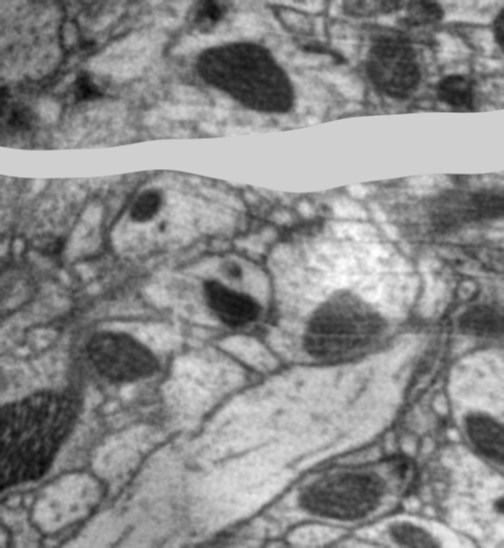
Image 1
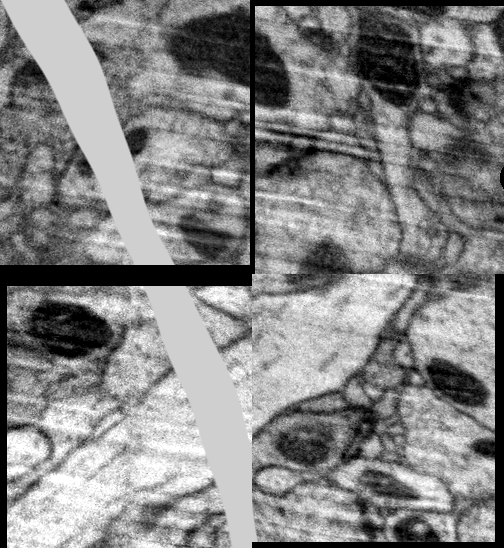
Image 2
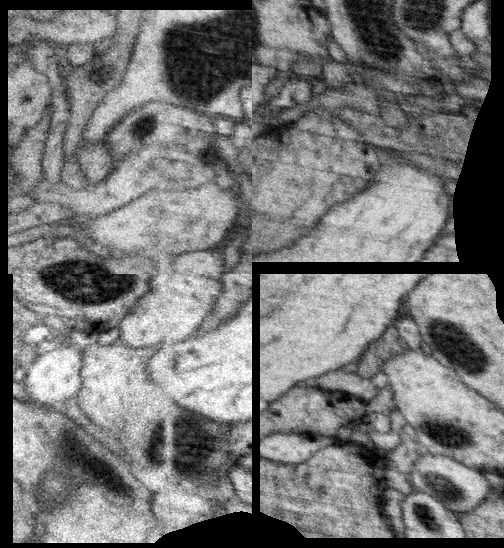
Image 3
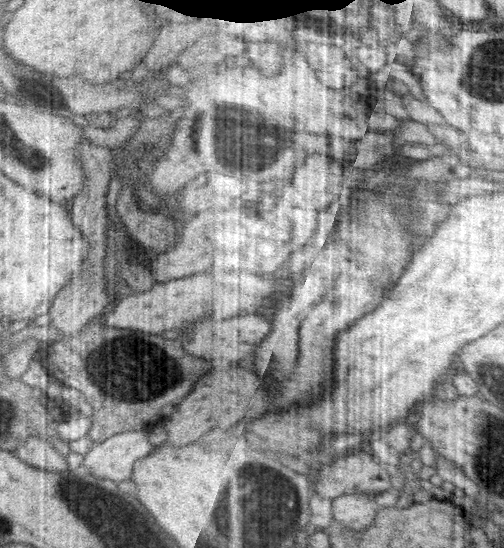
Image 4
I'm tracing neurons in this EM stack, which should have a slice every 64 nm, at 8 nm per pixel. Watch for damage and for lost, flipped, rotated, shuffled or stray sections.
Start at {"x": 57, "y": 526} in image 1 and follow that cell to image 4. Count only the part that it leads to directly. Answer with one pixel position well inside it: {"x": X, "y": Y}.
{"x": 113, "y": 459}

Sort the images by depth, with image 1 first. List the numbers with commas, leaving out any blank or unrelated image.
1, 2, 3, 4

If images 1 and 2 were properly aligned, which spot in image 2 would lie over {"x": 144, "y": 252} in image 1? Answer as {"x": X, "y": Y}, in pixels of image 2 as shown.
{"x": 93, "y": 206}

